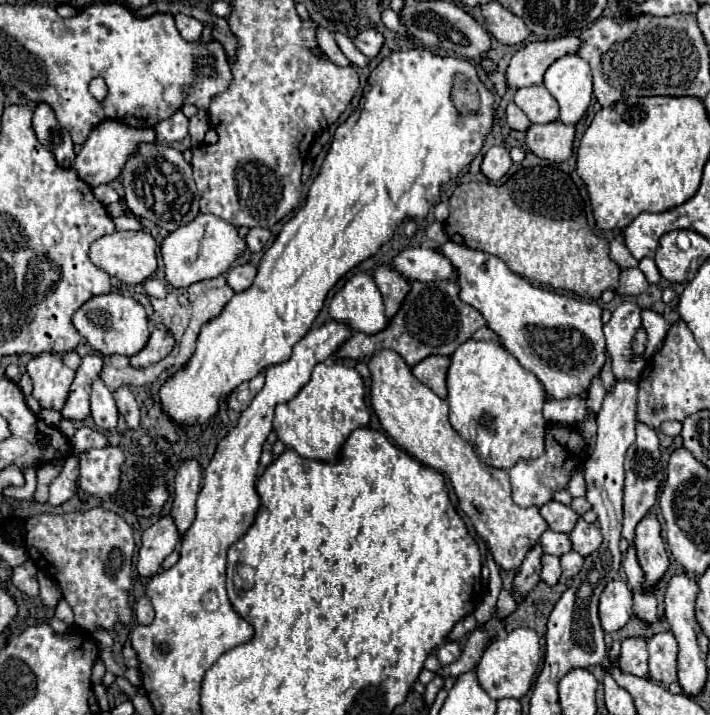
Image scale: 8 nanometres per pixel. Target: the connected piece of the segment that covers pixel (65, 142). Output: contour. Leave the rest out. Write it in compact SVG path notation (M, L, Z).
M38 104L34 110L34 118L32 118L34 130L38 140L52 150L52 154L56 156L58 164L72 164L76 154L74 154L74 142L70 140L70 134L58 124L54 110L48 104Z

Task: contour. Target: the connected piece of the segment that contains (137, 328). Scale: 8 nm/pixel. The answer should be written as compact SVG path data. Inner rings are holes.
M118 292L102 294L90 298L72 318L76 330L86 338L86 342L98 350L100 354L124 354L134 356L138 354L150 340L148 328L148 314L140 302L130 296L122 296Z

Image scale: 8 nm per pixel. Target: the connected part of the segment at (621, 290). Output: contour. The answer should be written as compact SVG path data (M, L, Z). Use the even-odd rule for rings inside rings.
M630 268L630 270L624 270L620 274L620 286L616 288L616 294L620 294L620 296L638 296L646 288L648 288L648 282L638 272L638 268Z

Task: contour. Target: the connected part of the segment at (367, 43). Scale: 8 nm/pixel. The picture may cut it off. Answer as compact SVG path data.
M364 30L364 32L360 32L360 34L356 36L354 44L356 44L356 48L358 48L364 56L376 58L378 52L382 50L382 46L384 46L384 36L382 36L378 30Z

